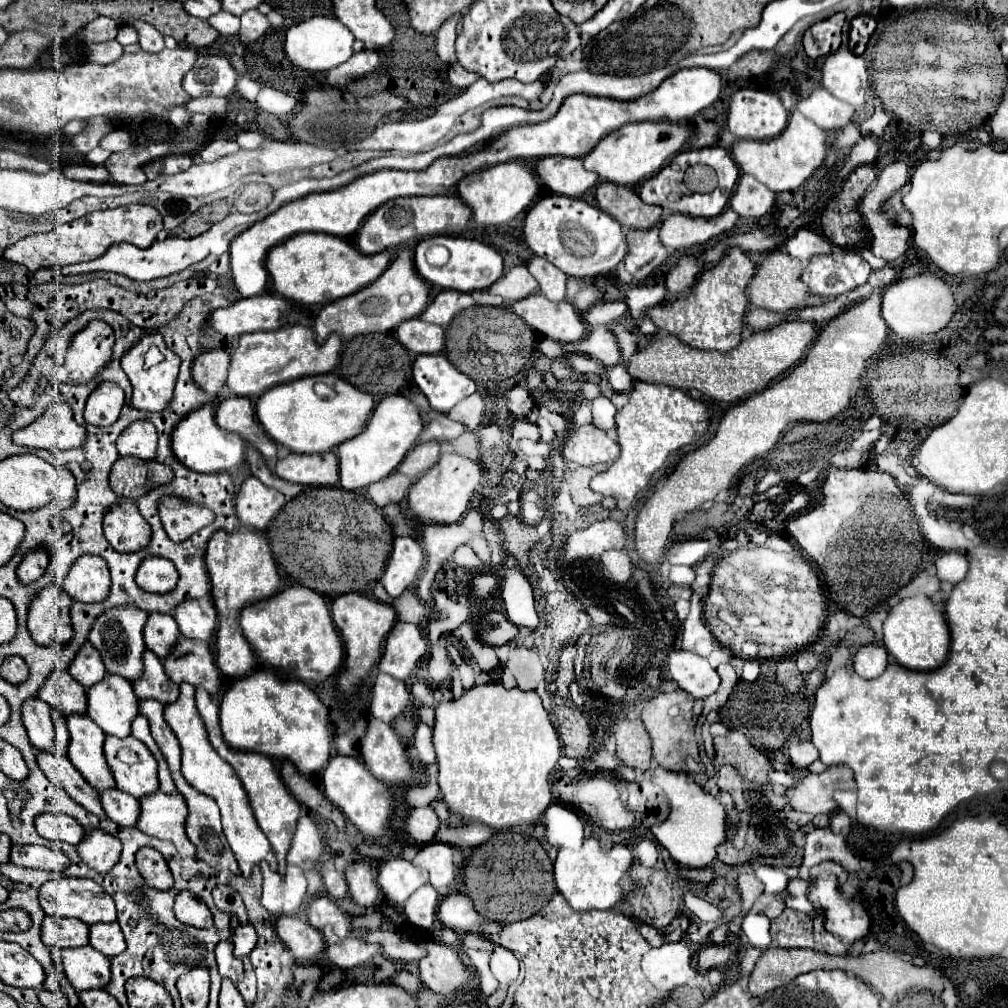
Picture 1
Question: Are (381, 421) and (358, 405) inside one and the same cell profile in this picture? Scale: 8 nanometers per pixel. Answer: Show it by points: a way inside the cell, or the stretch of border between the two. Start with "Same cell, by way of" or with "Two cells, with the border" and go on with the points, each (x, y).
Two cells, with the border (336, 451), (342, 443), (362, 433), (367, 422), (369, 422), (369, 418), (371, 418), (371, 414), (373, 414), (375, 405)

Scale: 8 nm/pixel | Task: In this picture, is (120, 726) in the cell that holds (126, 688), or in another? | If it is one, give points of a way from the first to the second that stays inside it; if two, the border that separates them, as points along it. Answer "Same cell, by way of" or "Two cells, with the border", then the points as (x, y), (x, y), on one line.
Same cell, by way of (122, 719), (117, 723)

